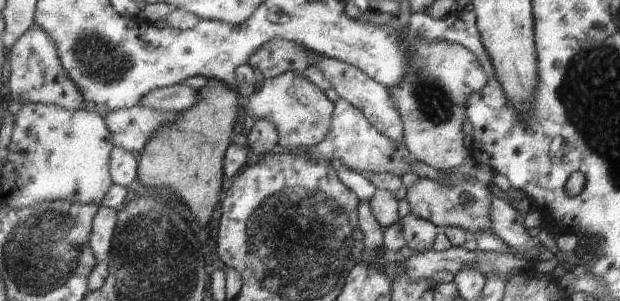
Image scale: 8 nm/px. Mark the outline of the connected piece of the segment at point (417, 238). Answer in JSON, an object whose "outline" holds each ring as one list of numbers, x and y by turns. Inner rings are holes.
{"outline":[[412,212,399,222,402,224,407,245,421,253,431,250,435,236,441,232,440,227]]}

